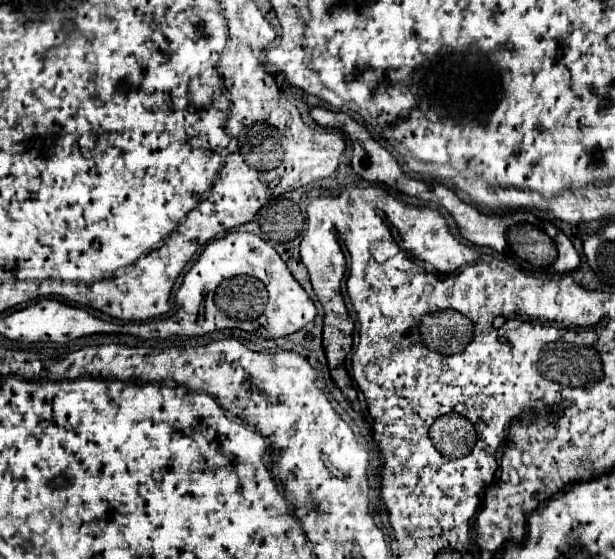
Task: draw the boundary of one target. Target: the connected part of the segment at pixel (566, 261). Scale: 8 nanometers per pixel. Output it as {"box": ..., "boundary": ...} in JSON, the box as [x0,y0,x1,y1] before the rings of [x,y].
{"box":[554,230,580,272],"boundary":[[[562,230],[556,232],[554,242],[556,242],[556,248],[558,248],[558,258],[554,262],[556,272],[570,272],[570,270],[578,268],[580,266],[580,256],[578,256],[572,242],[566,238],[566,234]]]}

